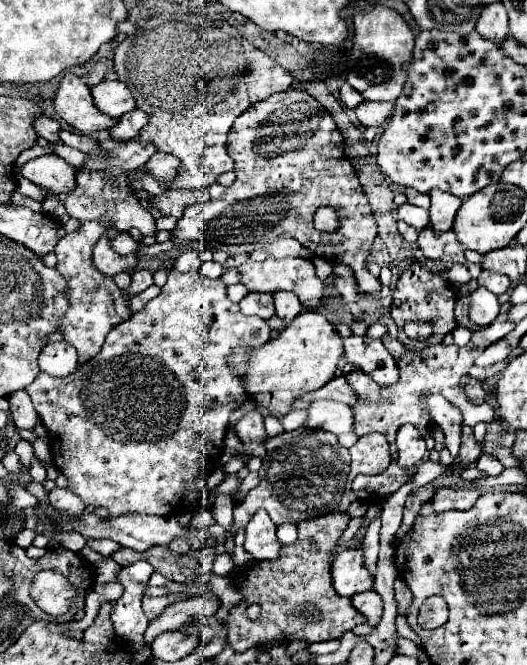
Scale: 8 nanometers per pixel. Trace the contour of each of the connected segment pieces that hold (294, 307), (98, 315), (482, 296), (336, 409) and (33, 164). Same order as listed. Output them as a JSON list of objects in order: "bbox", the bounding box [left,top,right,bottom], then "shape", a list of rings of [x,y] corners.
[{"bbox":[274,292,302,324],"shape":[[[276,292],[274,304],[276,304],[276,316],[282,318],[284,324],[290,324],[292,318],[302,312],[300,300],[296,300],[294,292]]]},{"bbox":[54,220,130,364],"shape":[[[104,220],[80,222],[80,228],[66,234],[56,244],[56,250],[54,250],[58,256],[56,270],[68,280],[68,298],[70,298],[70,308],[64,314],[64,320],[62,320],[62,326],[58,328],[58,332],[62,332],[64,340],[70,342],[78,350],[80,364],[88,362],[90,358],[94,358],[100,352],[108,332],[116,324],[130,318],[128,298],[114,284],[112,278],[98,272],[92,264],[92,248],[100,240],[100,236],[104,236],[106,232],[108,232],[108,224],[104,224]]]},{"bbox":[468,286,500,324],"shape":[[[478,286],[474,292],[468,294],[470,300],[470,320],[476,324],[492,324],[500,312],[500,302],[496,294],[492,294],[488,288]]]},{"bbox":[304,400,352,436],"shape":[[[318,400],[308,406],[308,418],[304,422],[304,428],[308,430],[324,430],[332,432],[336,436],[346,434],[352,430],[352,408],[342,402],[334,400]]]},{"bbox":[22,154,76,194],"shape":[[[56,154],[30,160],[22,166],[22,176],[52,194],[70,192],[76,186],[76,168]]]}]

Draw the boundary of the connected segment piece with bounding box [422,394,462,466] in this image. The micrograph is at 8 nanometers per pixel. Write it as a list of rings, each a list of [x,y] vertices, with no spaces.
[[[430,394],[424,396],[422,402],[426,404],[426,410],[430,412],[430,416],[442,426],[444,434],[446,434],[446,442],[444,442],[444,450],[440,452],[440,462],[444,466],[450,466],[456,460],[458,448],[460,448],[460,424],[462,424],[462,414],[456,406],[452,406],[444,396],[440,394]]]

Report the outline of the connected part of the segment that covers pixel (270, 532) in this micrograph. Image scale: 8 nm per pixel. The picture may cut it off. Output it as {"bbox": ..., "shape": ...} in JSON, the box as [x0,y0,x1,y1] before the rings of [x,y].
{"bbox":[244,508,280,560],"shape":[[[260,508],[244,530],[244,550],[250,552],[256,560],[274,560],[280,552],[280,540],[276,538],[276,524],[272,524],[270,516]]]}

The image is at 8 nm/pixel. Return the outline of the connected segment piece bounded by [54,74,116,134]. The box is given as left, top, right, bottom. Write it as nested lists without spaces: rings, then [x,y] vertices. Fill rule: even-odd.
[[[66,74],[62,78],[54,98],[54,110],[72,128],[84,134],[90,134],[94,130],[110,130],[116,124],[116,120],[104,116],[104,112],[96,108],[90,88],[82,82],[82,78],[74,74]]]

